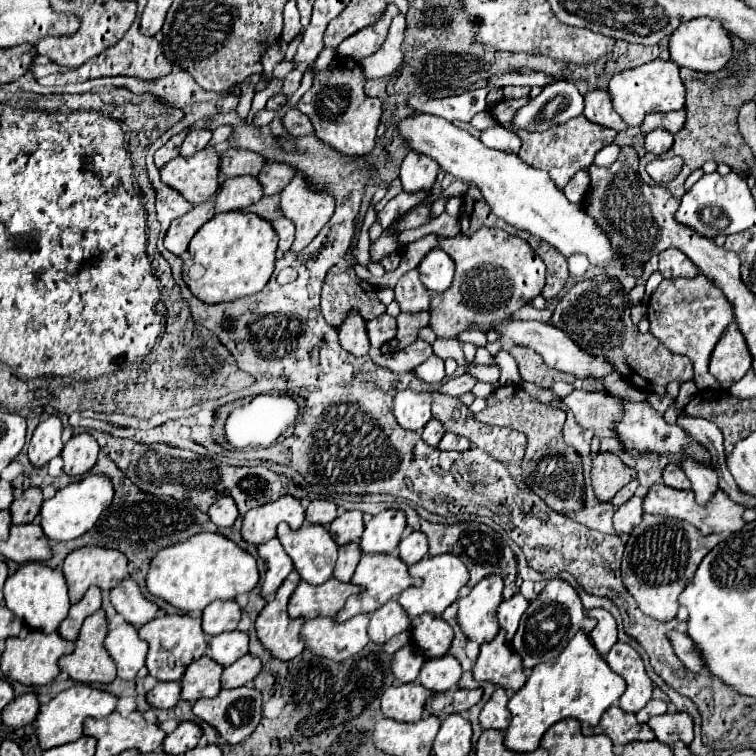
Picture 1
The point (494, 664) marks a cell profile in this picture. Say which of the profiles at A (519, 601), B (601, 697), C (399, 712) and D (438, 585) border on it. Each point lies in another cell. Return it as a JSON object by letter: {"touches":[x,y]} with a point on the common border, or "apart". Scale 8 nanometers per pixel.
{"A":{"touches":[505,635]},"B":{"touches":[523,685]},"C":"apart","D":"apart"}

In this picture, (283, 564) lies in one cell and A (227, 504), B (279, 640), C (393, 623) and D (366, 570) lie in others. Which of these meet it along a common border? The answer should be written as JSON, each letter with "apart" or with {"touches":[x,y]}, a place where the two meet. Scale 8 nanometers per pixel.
{"A":"apart","B":{"touches":[279,585]},"C":"apart","D":"apart"}

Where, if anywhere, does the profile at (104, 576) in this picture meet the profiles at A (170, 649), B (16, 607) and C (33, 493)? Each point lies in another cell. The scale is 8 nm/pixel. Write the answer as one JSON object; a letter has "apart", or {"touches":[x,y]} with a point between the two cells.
{"A":"apart","B":{"touches":[66,585]},"C":"apart"}

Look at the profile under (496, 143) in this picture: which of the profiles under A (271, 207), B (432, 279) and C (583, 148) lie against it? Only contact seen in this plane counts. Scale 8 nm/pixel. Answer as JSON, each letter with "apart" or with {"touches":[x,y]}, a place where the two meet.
{"A":"apart","B":"apart","C":{"touches":[521,141]}}

